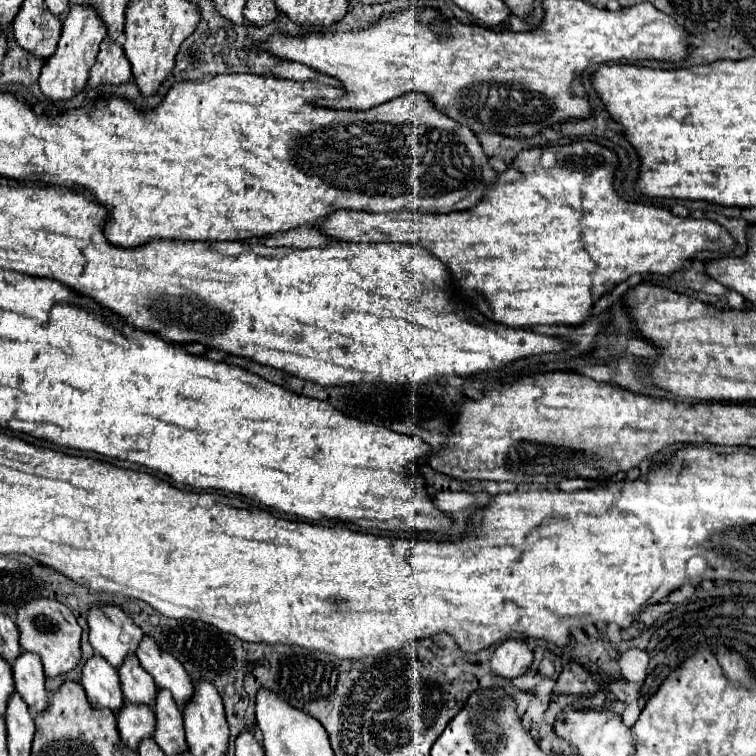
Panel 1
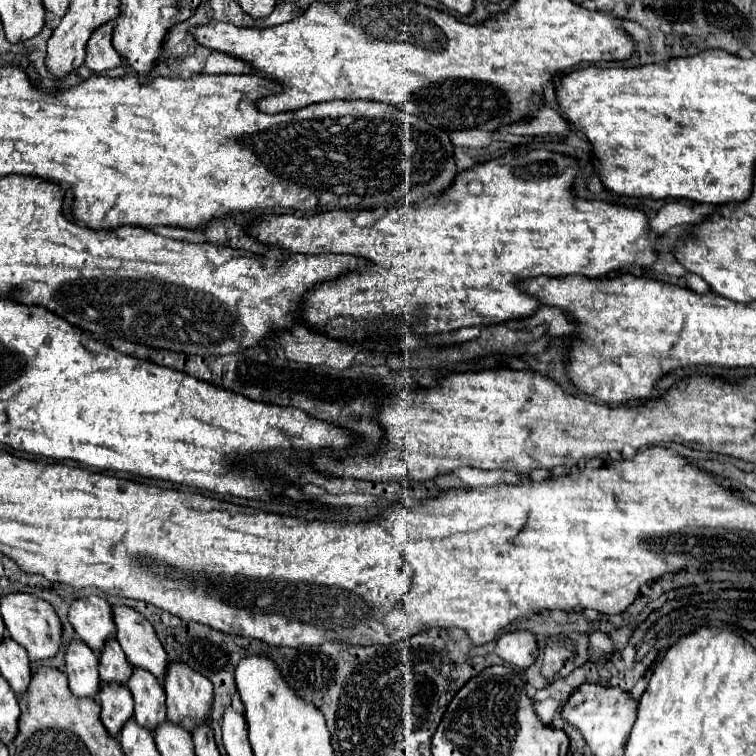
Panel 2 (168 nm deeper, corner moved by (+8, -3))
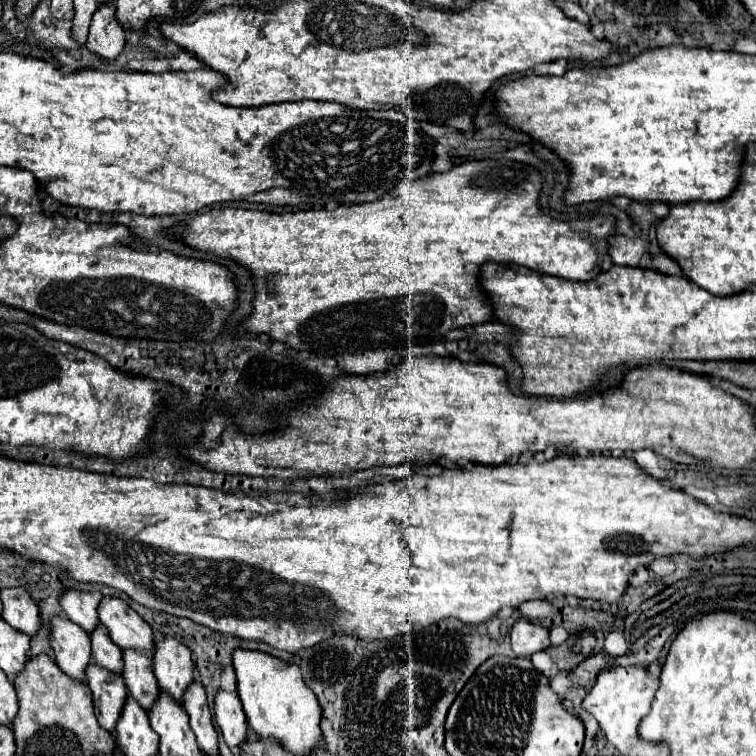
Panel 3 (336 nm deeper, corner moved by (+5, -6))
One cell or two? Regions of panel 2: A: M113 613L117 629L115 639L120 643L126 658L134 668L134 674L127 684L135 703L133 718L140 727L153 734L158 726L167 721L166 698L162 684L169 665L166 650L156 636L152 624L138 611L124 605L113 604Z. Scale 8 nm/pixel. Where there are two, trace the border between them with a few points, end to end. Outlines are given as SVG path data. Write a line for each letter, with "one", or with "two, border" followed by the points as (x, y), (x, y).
A: two, border (134, 668), (141, 667), (147, 670), (161, 682)

